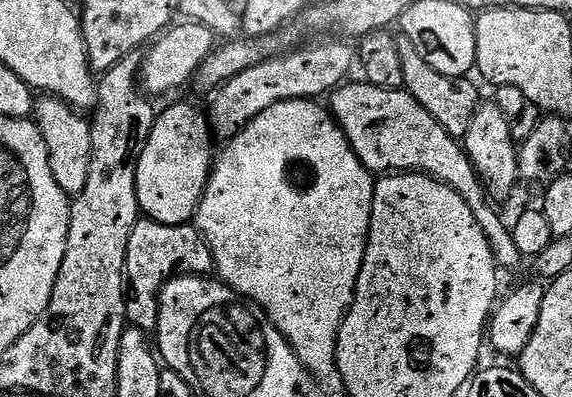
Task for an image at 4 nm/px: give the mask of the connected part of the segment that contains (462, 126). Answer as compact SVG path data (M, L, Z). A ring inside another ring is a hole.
M404 36L399 37L397 43L406 93L412 95L425 108L428 116L432 116L432 120L436 120L436 124L440 124L444 132L448 132L453 138L459 140L465 139L468 124L472 124L472 116L476 116L480 105L478 90L469 82L471 79L466 76L453 78L436 72L436 68L432 68L432 64L428 64L428 60L424 60L424 56L416 52L412 40Z

